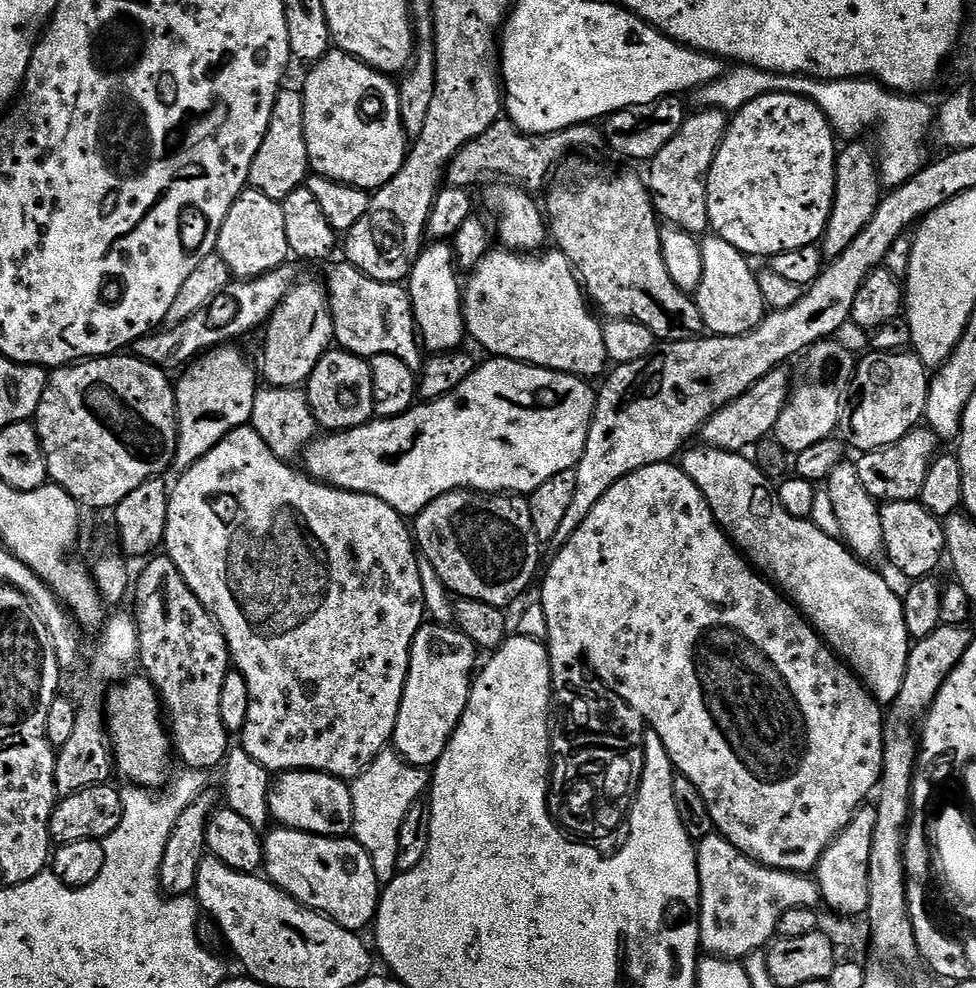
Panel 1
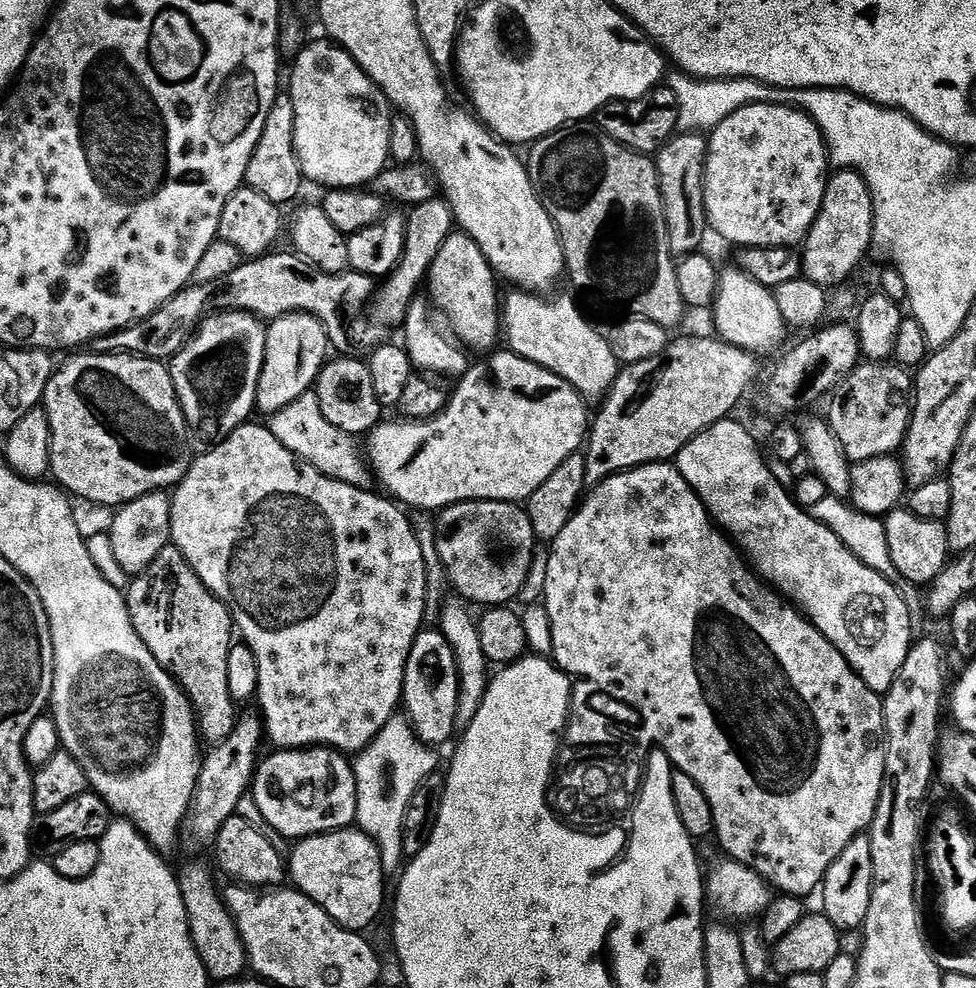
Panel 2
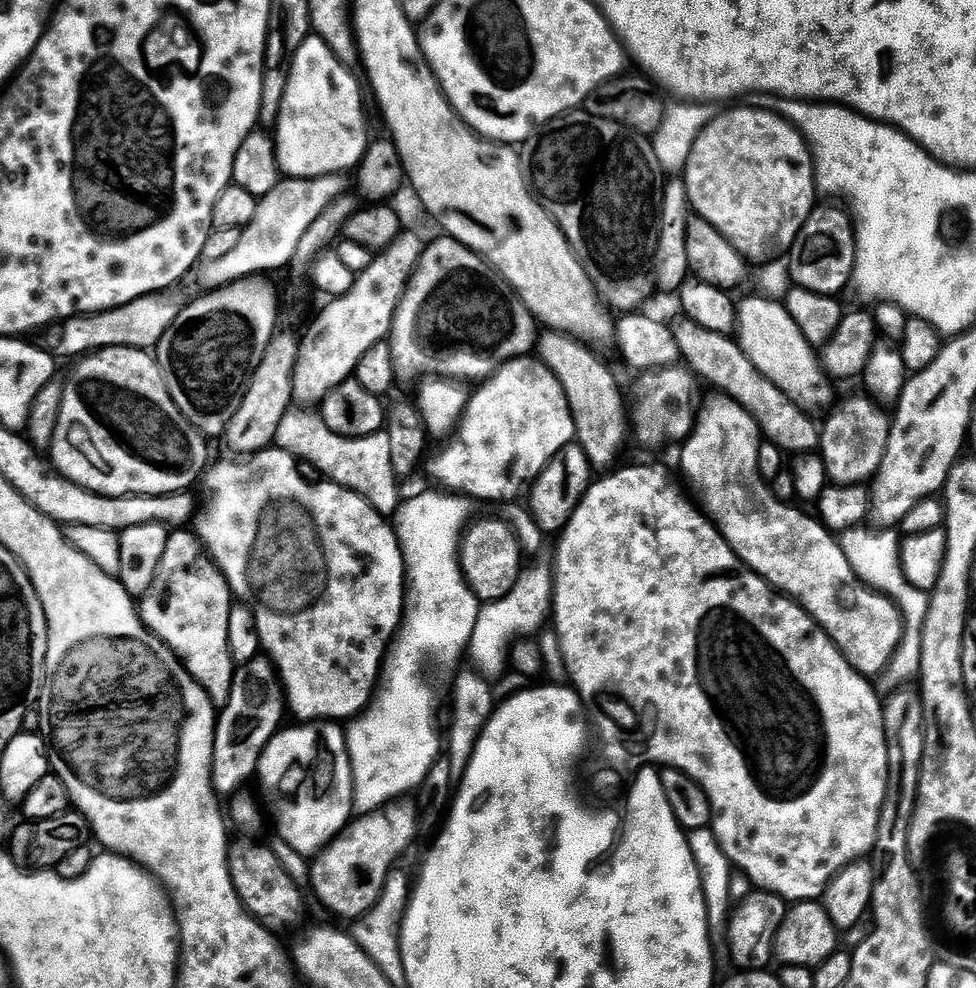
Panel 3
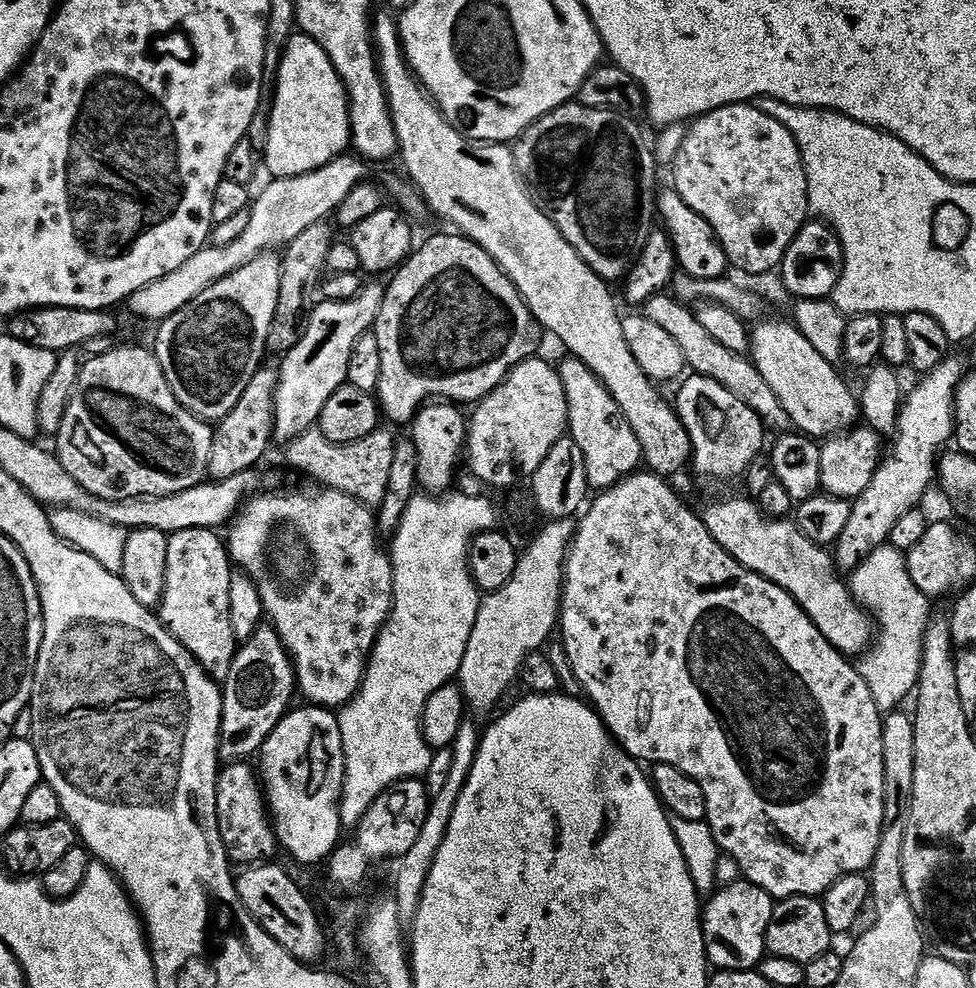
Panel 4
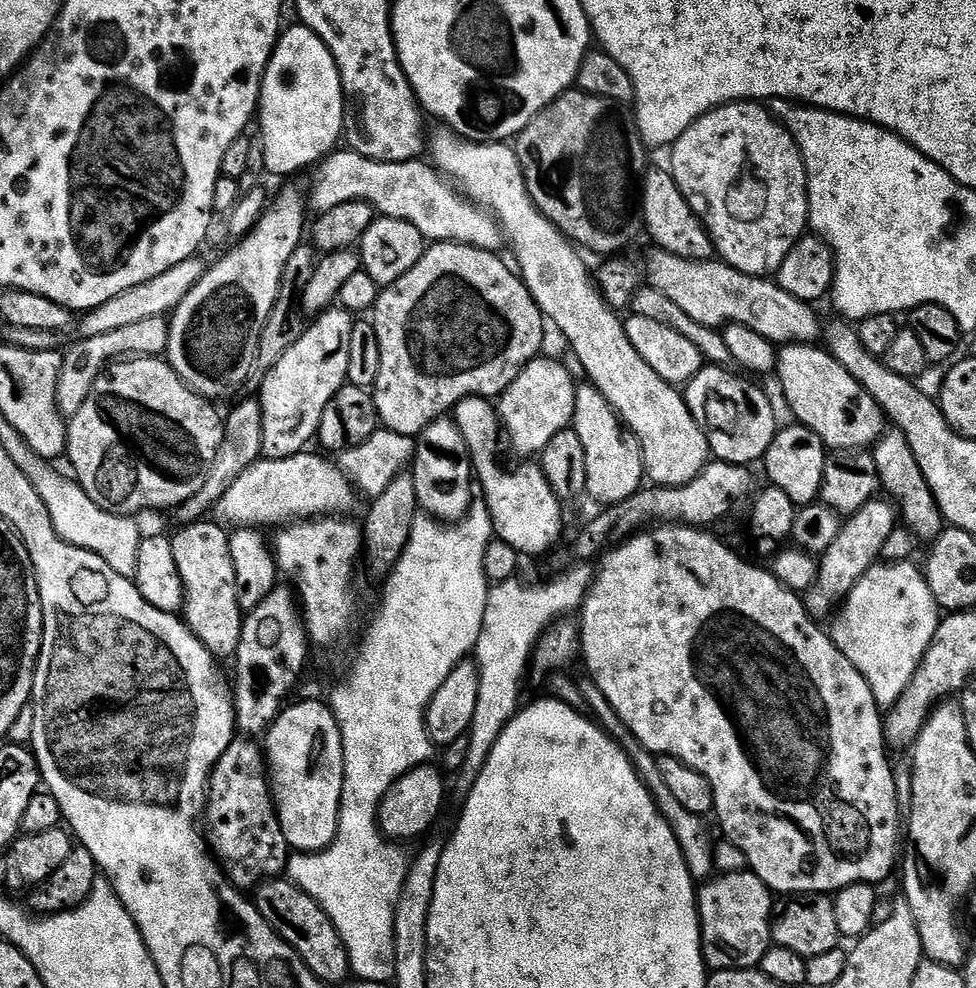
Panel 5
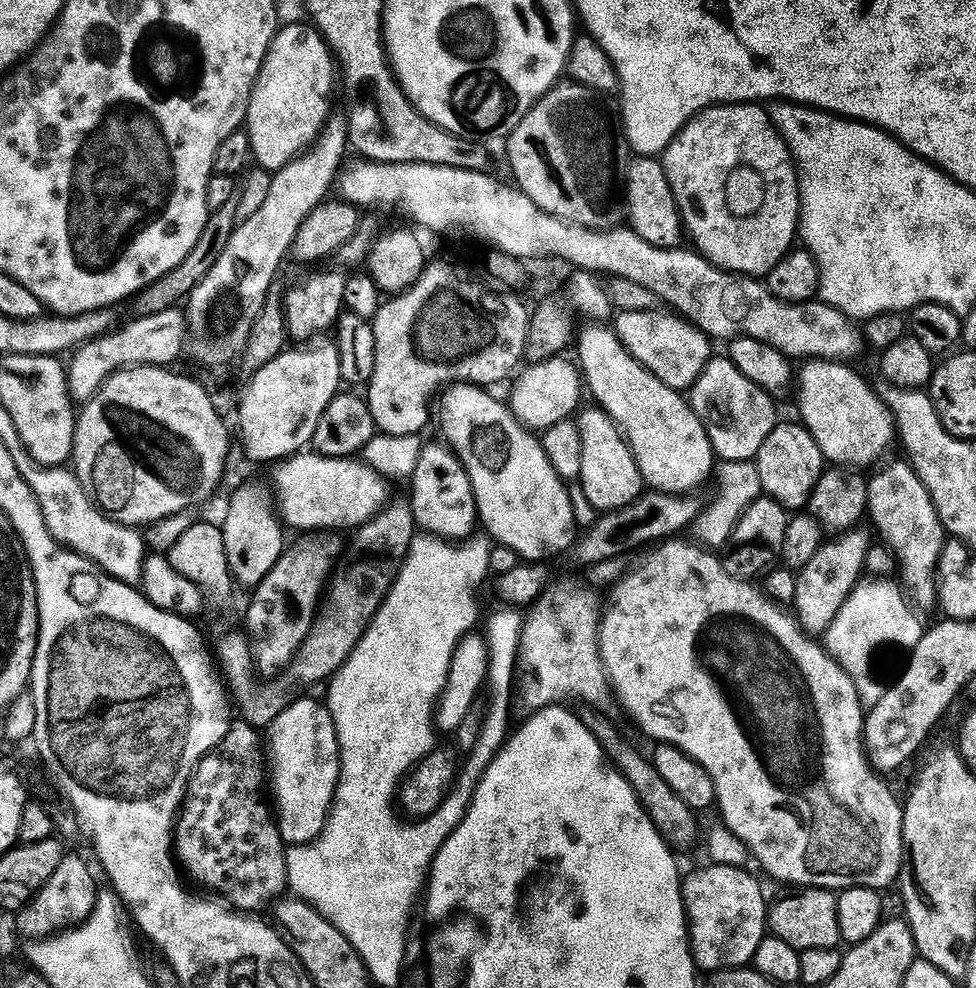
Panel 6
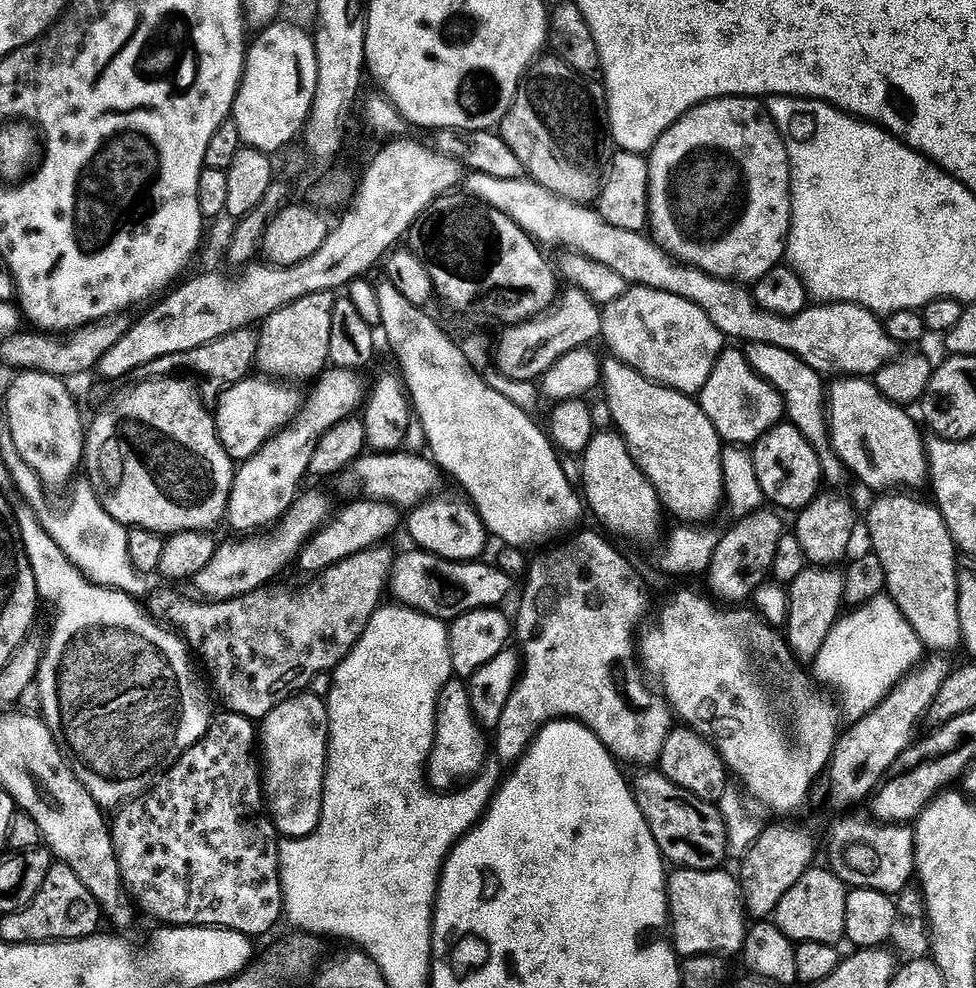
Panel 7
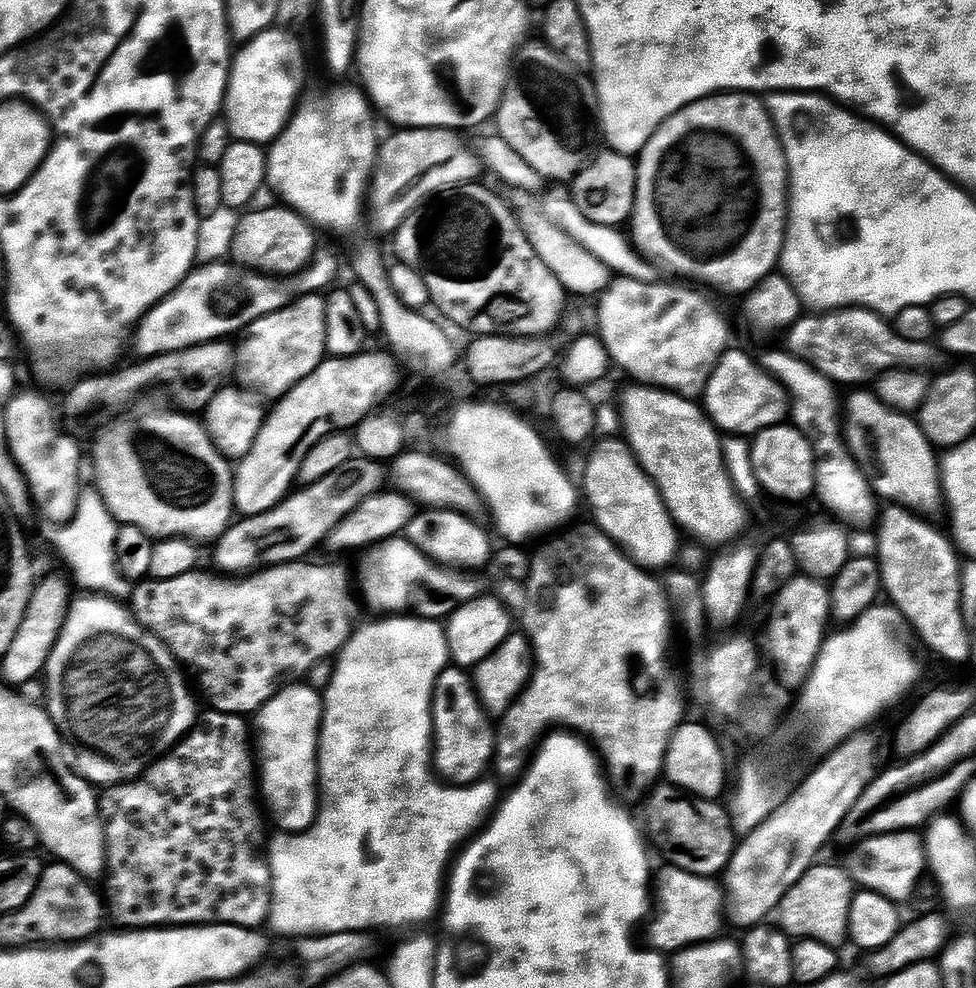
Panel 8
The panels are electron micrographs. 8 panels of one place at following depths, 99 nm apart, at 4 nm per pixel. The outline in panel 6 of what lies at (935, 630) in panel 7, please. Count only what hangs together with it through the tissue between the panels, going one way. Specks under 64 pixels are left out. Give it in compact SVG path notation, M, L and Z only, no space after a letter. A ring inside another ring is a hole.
M911 463L881 467L876 477L868 480L868 512L872 524L880 531L879 539L896 556L898 580L909 601L917 609L937 607L938 569L944 553L946 533L932 495L920 481Z

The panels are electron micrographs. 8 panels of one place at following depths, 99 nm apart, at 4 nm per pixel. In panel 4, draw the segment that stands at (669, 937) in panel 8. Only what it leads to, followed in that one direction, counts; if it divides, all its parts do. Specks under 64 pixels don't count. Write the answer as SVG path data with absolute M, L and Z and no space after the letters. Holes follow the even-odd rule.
M741 878L734 884L723 885L712 892L708 901L702 908L702 923L709 965L713 969L726 972L750 972L759 969L760 961L766 956L766 930L770 926L774 907L774 897L768 889L754 886Z

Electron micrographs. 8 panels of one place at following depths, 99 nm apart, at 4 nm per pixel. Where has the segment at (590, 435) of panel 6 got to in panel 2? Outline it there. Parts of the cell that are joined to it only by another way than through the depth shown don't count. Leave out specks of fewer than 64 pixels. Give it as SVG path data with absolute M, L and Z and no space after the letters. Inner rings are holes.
M512 290L516 292L512 292L509 294L508 297L503 297L502 300L502 332L503 335L506 337L508 336L508 344L507 347L511 349L511 351L515 352L518 356L525 356L527 360L530 362L534 362L538 366L542 366L546 370L550 370L554 374L558 374L564 381L570 385L575 392L578 393L579 396L585 402L592 402L592 400L596 400L595 402L600 402L605 399L608 395L608 391L612 389L612 384L616 380L616 374L618 371L618 362L614 358L614 354L610 350L610 346L608 345L608 341L606 339L605 333L603 331L599 332L598 329L595 328L594 325L591 324L590 321L584 320L584 316L582 313L576 309L576 304L574 301L571 300L568 296L560 296L557 300L548 300L552 298L545 298L543 295L540 294L533 294L527 290Z

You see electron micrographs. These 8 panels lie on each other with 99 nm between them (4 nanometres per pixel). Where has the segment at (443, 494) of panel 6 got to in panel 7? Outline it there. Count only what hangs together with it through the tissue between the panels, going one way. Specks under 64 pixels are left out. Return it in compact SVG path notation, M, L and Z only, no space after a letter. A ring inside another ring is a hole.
M433 498L425 499L423 502L416 505L415 508L411 509L410 515L412 516L409 518L407 517L406 520L406 526L408 522L408 532L410 535L412 535L412 540L417 549L423 550L425 552L430 552L434 556L439 556L442 560L450 560L453 562L476 562L481 559L480 556L484 552L484 543L487 542L487 540L490 540L490 533L487 528L484 527L484 523L482 522L482 518L479 516L479 514L476 512L476 509L472 507L471 503L467 499L459 498L460 500L432 500Z

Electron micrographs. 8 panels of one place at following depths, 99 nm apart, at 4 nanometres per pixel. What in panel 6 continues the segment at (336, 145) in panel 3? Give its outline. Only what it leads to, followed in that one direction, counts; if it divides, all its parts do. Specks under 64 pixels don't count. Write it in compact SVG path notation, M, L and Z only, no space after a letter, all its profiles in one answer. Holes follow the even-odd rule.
M300 23L277 31L248 103L246 131L255 163L273 174L311 145L330 114L328 98L336 80L334 56L320 32L308 27L307 23Z

